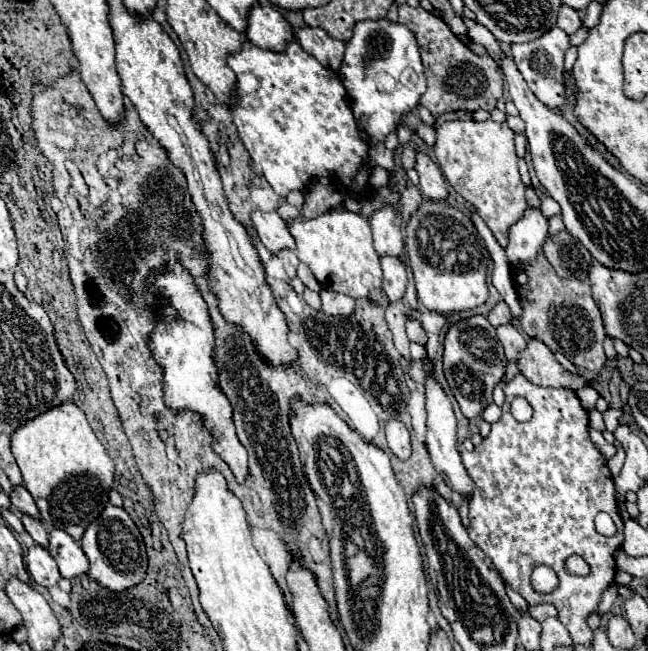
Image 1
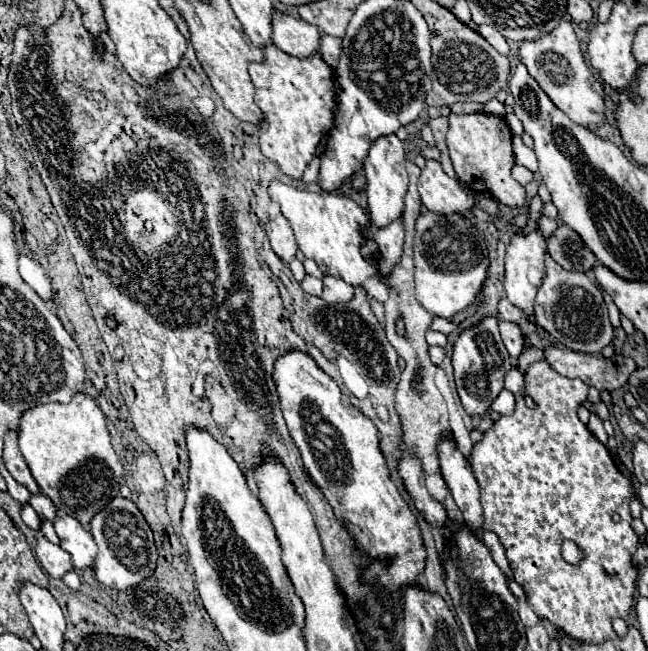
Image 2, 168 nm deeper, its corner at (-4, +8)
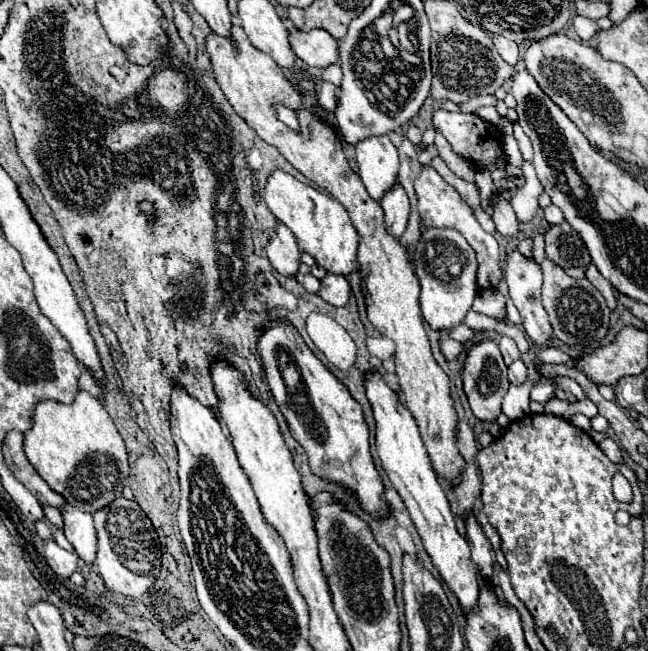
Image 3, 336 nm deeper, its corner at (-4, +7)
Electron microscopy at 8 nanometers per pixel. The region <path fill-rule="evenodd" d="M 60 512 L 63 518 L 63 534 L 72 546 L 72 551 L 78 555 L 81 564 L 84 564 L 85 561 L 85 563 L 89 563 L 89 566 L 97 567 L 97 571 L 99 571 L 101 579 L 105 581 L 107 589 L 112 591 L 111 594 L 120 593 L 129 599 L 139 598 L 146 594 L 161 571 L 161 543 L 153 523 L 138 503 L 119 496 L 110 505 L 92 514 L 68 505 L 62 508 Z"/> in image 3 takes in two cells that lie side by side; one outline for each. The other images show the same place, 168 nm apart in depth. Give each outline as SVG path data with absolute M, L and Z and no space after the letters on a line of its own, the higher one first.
M119 496L110 505L92 513L94 527L96 529L97 551L93 568L97 567L101 579L105 581L111 594L121 594L129 599L139 598L151 588L161 571L161 543L157 531L153 527L149 517L135 501Z
M68 505L60 512L63 534L72 546L72 551L78 555L81 564L85 561L93 566L98 542L92 514Z

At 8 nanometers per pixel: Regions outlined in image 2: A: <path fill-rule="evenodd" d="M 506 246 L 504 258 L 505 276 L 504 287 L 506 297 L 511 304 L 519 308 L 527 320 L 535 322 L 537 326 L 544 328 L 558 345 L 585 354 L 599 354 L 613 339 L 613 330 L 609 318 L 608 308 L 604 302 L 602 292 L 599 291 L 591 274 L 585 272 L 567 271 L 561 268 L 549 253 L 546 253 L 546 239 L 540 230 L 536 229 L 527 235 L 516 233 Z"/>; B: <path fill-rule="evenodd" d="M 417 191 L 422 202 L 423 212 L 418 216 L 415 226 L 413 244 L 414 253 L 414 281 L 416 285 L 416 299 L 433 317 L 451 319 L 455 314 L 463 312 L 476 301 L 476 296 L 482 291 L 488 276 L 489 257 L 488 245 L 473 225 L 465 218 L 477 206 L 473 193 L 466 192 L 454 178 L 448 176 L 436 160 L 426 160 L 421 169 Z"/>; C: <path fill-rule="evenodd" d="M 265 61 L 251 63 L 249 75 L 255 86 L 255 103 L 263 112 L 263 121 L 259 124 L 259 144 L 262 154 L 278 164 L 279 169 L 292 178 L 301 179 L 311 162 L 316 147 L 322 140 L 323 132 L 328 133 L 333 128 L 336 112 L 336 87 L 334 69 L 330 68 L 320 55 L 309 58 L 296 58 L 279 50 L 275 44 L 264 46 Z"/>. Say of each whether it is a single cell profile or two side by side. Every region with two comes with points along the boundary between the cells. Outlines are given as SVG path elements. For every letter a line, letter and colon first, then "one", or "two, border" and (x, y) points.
A: two, border (546, 253), (543, 259), (545, 272), (540, 286), (536, 290), (533, 303), (534, 321)
B: two, border (423, 210), (441, 215), (464, 215)
C: one

